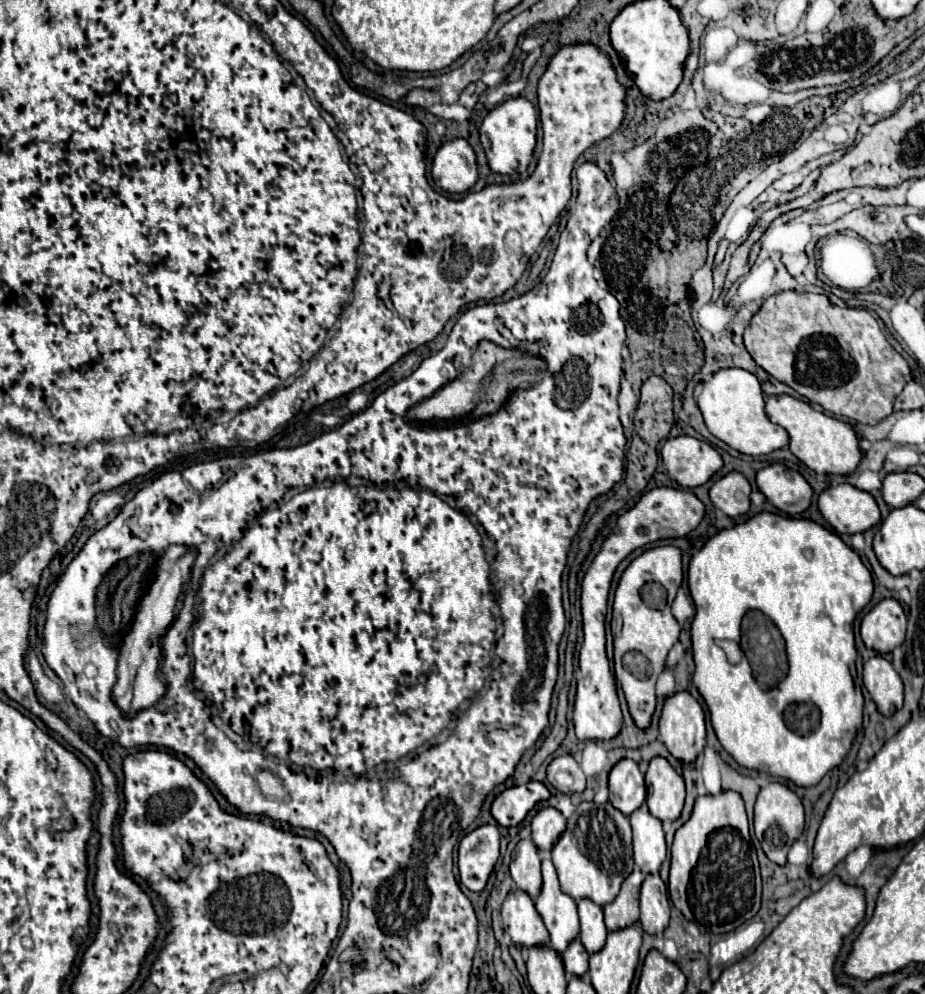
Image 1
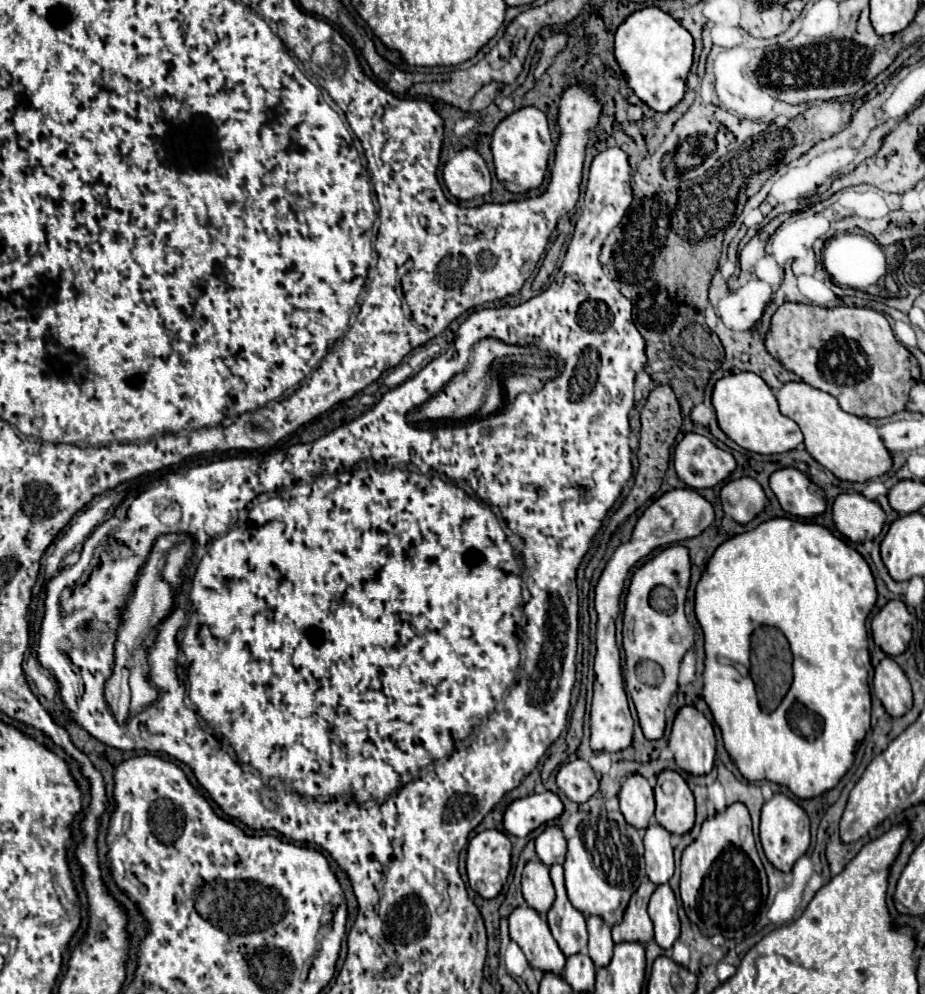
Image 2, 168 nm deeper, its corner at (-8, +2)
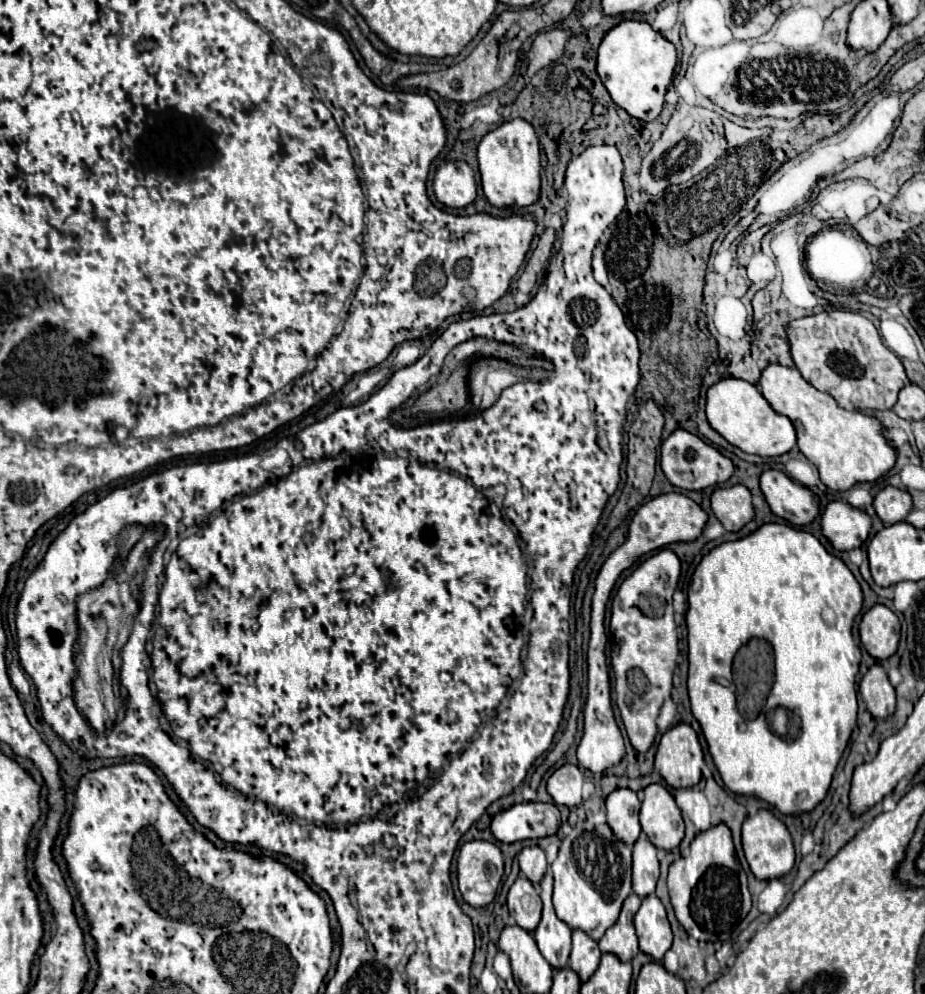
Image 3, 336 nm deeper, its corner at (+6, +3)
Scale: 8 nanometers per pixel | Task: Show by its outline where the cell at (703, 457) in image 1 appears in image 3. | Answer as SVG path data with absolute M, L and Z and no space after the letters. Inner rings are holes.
M682 428L674 430L662 442L662 448L660 448L660 466L662 466L662 472L666 474L666 478L676 488L682 488L682 490L702 490L702 488L714 486L714 484L722 484L734 472L734 464L726 456L722 456L716 448L708 446L704 440L700 440L698 436L686 432Z

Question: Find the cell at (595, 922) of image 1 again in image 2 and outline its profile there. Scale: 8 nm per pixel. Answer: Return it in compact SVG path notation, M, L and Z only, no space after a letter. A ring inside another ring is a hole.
M588 917L586 923L588 923L588 935L590 935L588 955L592 957L596 967L604 967L612 959L612 949L614 949L610 927L600 917Z

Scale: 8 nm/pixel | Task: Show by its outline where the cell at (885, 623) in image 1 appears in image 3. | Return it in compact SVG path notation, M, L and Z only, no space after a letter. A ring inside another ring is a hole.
M884 604L872 606L858 626L860 642L868 650L870 656L884 660L890 658L900 640L900 620L898 616Z

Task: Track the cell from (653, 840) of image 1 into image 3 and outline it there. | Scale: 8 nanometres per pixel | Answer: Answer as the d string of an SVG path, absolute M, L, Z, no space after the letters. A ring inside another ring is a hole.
M642 834L632 848L632 886L638 896L650 896L654 894L654 886L660 874L658 858L656 858L656 846L648 840L646 834Z

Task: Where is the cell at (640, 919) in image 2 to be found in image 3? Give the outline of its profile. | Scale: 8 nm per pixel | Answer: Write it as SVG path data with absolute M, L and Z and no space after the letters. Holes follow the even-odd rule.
M634 892L624 900L620 918L600 938L600 950L602 952L612 952L622 962L632 960L638 954L638 938L634 932L634 914L638 912L640 902L642 902L642 898Z

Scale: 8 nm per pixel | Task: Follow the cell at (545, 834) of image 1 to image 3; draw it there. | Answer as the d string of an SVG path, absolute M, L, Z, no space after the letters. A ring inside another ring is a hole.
M526 846L526 848L522 848L520 854L518 854L518 862L520 862L522 874L534 884L538 884L542 880L544 872L548 868L546 854L544 854L544 850L540 846Z

